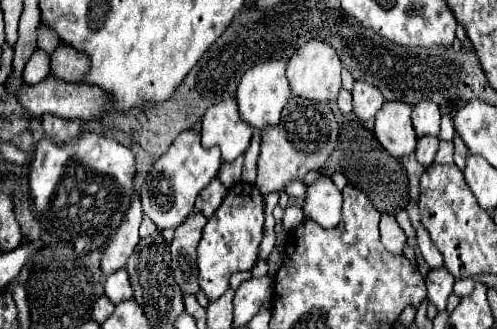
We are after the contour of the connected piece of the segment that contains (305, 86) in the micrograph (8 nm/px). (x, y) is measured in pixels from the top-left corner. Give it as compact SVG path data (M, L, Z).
M311 40L289 58L287 78L291 82L291 90L295 96L303 96L317 102L329 102L335 100L341 90L341 68L341 60L335 48L331 48L331 44L323 40Z

